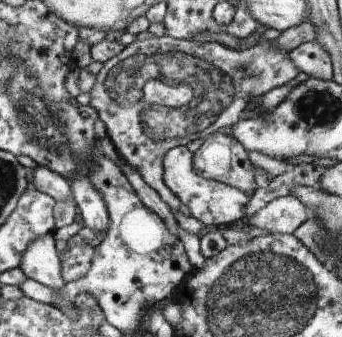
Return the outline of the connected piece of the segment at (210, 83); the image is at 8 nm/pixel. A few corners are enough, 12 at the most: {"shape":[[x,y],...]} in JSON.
{"shape":[[134,41],[90,91],[120,158],[178,210],[168,151],[233,128],[300,71],[235,51]]}

